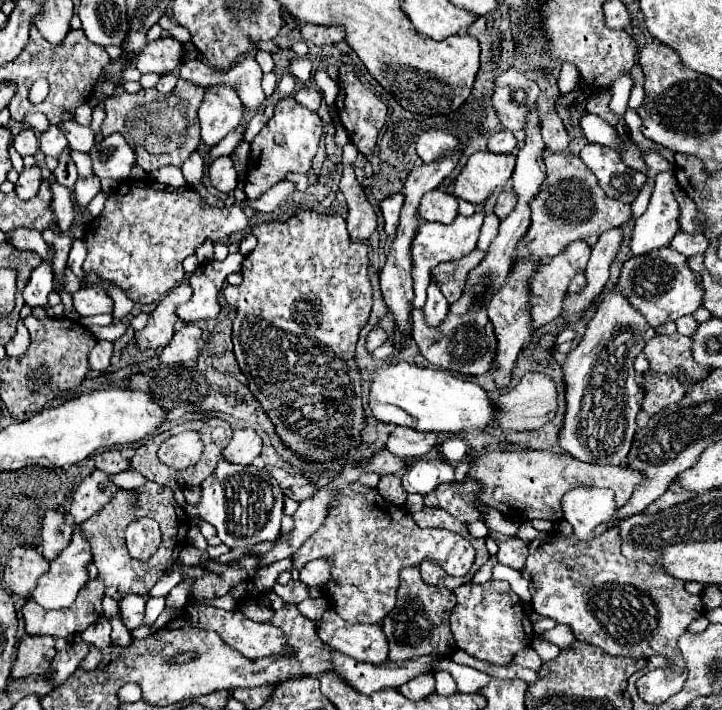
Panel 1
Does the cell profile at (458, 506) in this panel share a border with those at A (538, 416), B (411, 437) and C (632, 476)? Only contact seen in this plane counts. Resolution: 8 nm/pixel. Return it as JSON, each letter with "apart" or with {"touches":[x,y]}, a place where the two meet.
{"A":"apart","B":"apart","C":{"touches":[477,485]}}

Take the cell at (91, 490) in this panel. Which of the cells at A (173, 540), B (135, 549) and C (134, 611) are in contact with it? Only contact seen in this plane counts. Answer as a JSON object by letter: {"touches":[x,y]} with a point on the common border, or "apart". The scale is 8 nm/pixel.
{"A":{"touches":[93,514]},"B":"apart","C":"apart"}

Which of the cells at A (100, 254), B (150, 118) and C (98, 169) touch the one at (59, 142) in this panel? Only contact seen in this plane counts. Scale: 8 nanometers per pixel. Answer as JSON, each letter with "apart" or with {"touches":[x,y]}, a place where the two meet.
{"A":"apart","B":"apart","C":"apart"}

